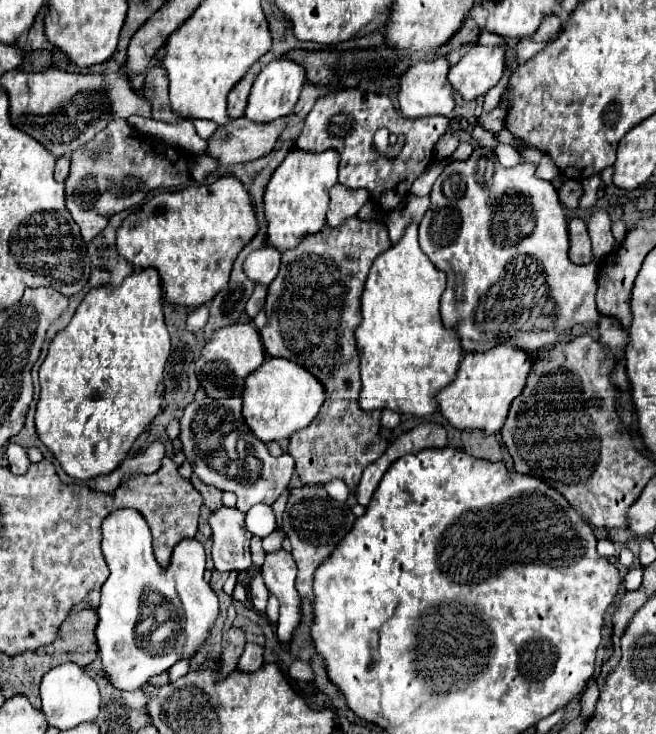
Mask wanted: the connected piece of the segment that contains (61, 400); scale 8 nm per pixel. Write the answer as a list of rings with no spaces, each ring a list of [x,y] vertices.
[[[135,270],[119,288],[93,288],[79,304],[71,322],[49,344],[47,358],[39,368],[39,402],[35,430],[39,440],[53,452],[67,476],[89,480],[111,474],[121,466],[137,436],[159,414],[163,400],[163,368],[171,354],[169,332],[163,322],[163,292],[159,272]]]

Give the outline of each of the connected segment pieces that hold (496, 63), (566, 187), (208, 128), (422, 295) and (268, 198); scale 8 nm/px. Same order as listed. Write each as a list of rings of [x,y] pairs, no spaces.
[[[477,44],[449,70],[447,80],[463,100],[475,100],[501,80],[503,68],[503,48]]]
[[[571,180],[569,184],[563,184],[563,188],[559,190],[559,198],[561,198],[563,206],[567,206],[571,210],[577,208],[581,194],[583,194],[583,188],[581,188],[581,182],[577,182],[577,180]]]
[[[193,120],[193,124],[195,124],[197,134],[199,134],[203,140],[207,140],[207,138],[215,132],[215,128],[217,128],[215,122],[207,122],[207,120]]]
[[[417,222],[405,228],[405,234],[397,244],[379,254],[373,262],[365,290],[361,294],[361,322],[355,328],[357,350],[361,356],[361,394],[359,406],[363,410],[389,408],[401,414],[427,416],[437,410],[435,394],[455,378],[463,348],[455,332],[443,328],[439,316],[439,298],[445,292],[445,272],[437,270],[431,260],[423,254],[417,242]]]
[[[291,150],[287,154],[287,158],[273,172],[263,196],[269,246],[285,252],[295,248],[305,236],[323,230],[329,206],[329,190],[337,184],[337,170],[339,154],[335,150],[325,150],[321,154]]]

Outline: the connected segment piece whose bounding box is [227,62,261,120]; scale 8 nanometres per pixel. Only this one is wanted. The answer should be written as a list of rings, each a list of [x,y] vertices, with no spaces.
[[[255,62],[251,66],[251,70],[247,70],[247,74],[237,82],[237,86],[229,92],[229,98],[227,98],[227,114],[229,114],[229,120],[235,120],[235,118],[241,118],[243,112],[245,112],[245,106],[247,106],[247,96],[249,96],[249,90],[253,86],[253,80],[257,78],[261,66],[259,62]]]

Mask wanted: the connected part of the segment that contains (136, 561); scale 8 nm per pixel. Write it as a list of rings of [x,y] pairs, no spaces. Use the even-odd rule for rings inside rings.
[[[115,510],[103,522],[103,554],[109,564],[111,576],[101,588],[99,608],[97,608],[97,646],[103,664],[105,678],[117,690],[143,688],[149,678],[169,670],[177,660],[193,658],[209,638],[211,628],[219,616],[219,602],[211,586],[203,580],[205,572],[205,550],[197,540],[183,540],[175,546],[169,568],[161,568],[153,556],[151,532],[147,522],[137,510]],[[155,592],[165,596],[177,612],[181,644],[169,650],[169,662],[159,662],[155,656],[139,650],[135,624],[141,618],[143,596]]]

